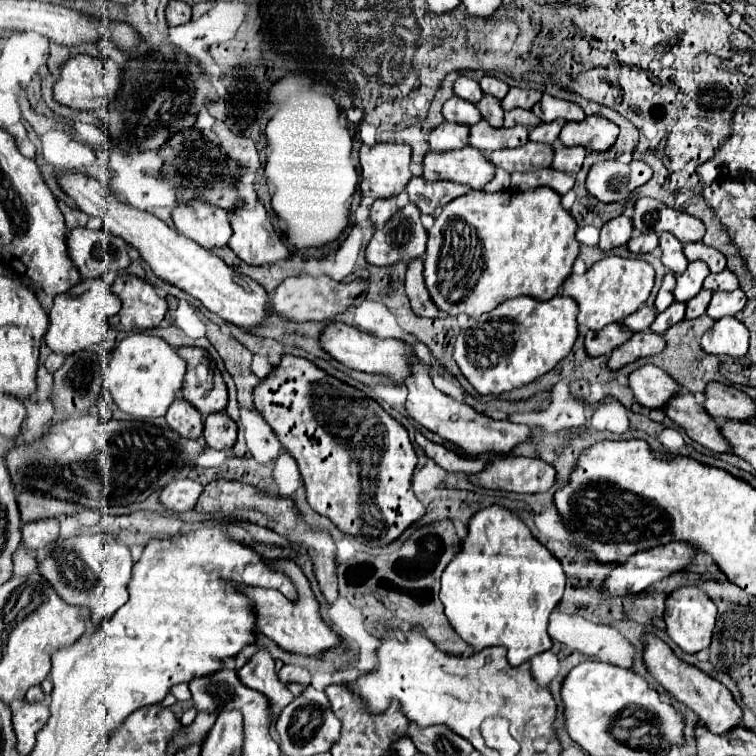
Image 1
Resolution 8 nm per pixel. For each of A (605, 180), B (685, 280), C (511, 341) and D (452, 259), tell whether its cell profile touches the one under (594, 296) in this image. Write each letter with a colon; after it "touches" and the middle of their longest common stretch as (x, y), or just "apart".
A: apart
B: apart
C: touches (577, 305)
D: touches (564, 282)

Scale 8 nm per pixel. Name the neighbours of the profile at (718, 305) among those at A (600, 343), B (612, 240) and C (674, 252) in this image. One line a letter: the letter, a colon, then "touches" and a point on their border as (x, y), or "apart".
A: apart
B: apart
C: apart

